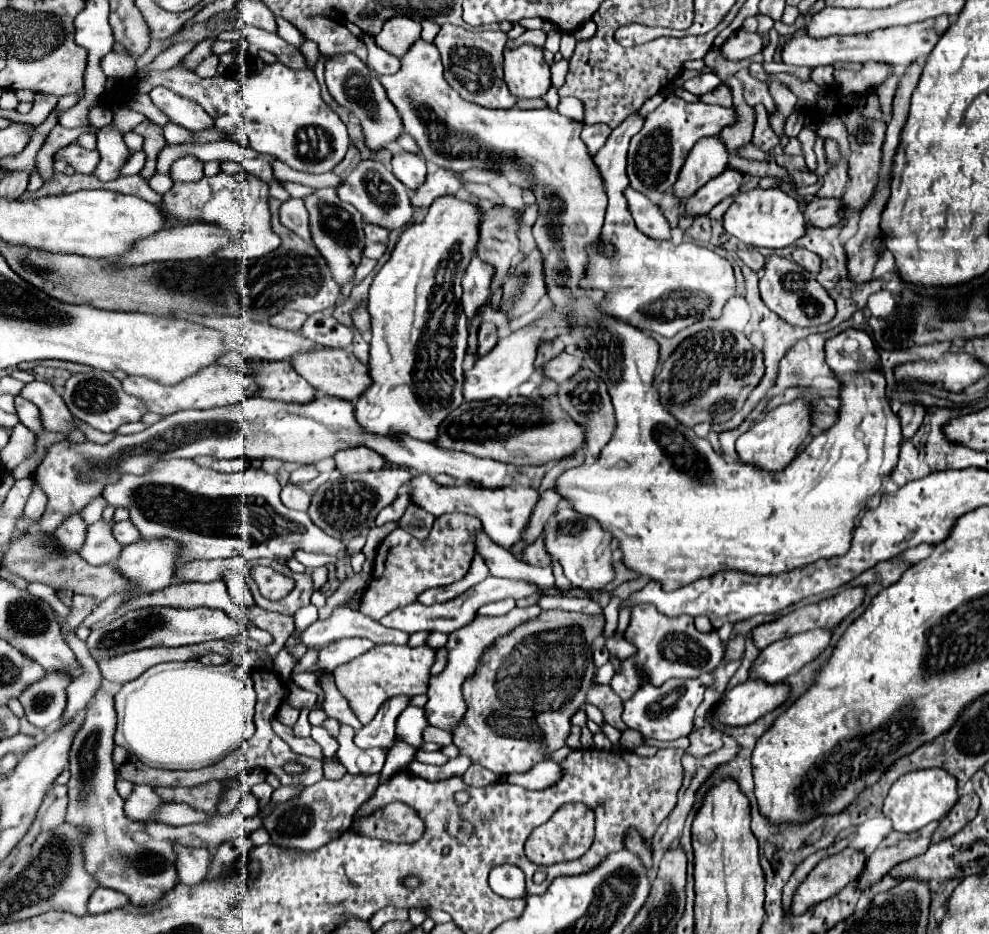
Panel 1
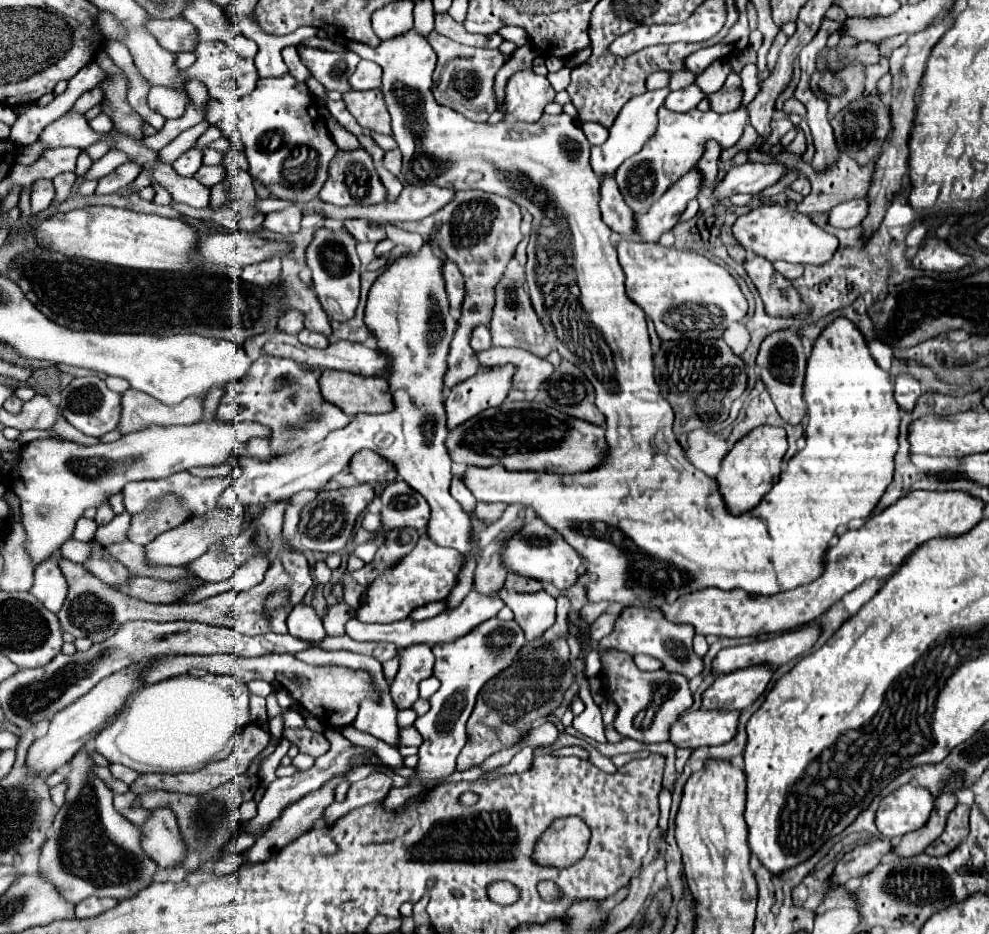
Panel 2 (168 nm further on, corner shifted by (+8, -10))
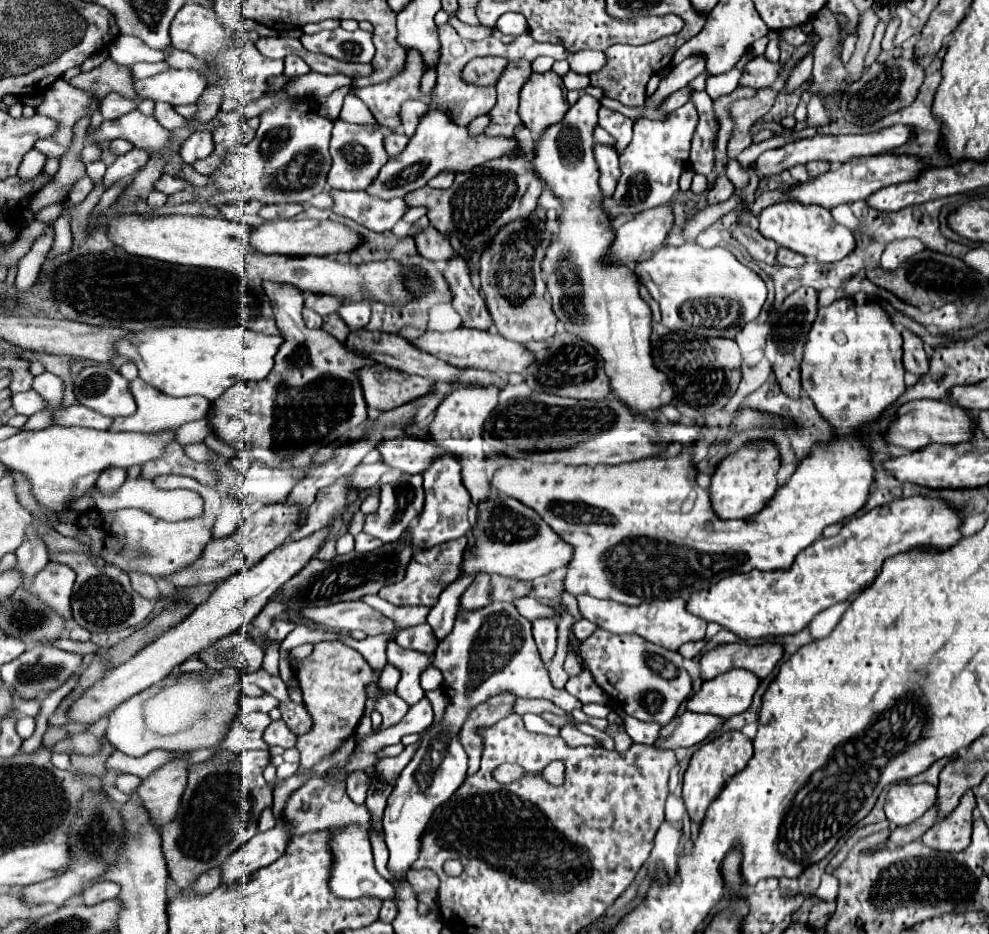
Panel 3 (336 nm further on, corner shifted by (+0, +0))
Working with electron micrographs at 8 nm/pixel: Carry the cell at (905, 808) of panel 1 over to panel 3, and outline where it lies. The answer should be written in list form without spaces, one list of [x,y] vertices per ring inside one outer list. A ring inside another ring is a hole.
[[[895,783],[885,799],[885,815],[891,823],[903,827],[919,819],[935,803],[937,789],[929,783]]]

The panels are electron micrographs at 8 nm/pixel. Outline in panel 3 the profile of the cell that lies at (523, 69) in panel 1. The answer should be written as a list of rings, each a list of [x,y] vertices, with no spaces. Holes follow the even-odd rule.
[[[553,71],[533,73],[521,89],[519,115],[533,135],[541,135],[547,127],[561,123],[567,109],[563,79]]]

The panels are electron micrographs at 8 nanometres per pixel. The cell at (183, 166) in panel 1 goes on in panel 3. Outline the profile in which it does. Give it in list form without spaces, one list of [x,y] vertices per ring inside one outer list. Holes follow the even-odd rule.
[[[195,131],[181,147],[179,155],[185,163],[193,163],[197,159],[205,159],[213,151],[213,139],[209,131]]]

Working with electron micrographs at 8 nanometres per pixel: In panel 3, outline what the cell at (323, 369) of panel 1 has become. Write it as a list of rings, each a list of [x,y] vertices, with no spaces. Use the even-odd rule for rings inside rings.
[[[385,365],[365,367],[357,375],[365,391],[367,405],[379,411],[389,411],[433,393],[433,383],[429,379],[409,375]]]

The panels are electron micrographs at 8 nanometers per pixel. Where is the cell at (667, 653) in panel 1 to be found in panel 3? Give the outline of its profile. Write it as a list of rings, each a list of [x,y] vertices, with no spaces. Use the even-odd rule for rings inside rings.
[[[577,595],[577,603],[579,603],[581,615],[585,619],[589,619],[591,623],[595,623],[597,627],[607,629],[607,631],[617,633],[617,635],[637,633],[637,635],[645,637],[647,641],[653,641],[653,643],[657,643],[657,645],[661,645],[661,647],[665,647],[669,651],[677,651],[683,643],[701,641],[705,637],[707,623],[701,621],[699,617],[691,615],[685,609],[687,601],[683,597],[629,607],[629,605],[617,605],[613,601],[601,601],[601,599],[595,599],[595,597],[589,597],[589,595]]]

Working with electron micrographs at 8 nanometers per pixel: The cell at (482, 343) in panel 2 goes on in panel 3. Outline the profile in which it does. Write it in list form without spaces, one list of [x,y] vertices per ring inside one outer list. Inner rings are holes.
[[[459,255],[451,257],[447,261],[445,279],[453,291],[453,307],[463,317],[463,325],[487,331],[493,325],[493,321],[489,317],[479,289],[473,287],[467,261]]]

